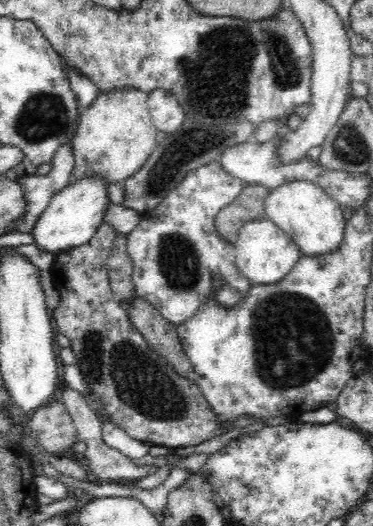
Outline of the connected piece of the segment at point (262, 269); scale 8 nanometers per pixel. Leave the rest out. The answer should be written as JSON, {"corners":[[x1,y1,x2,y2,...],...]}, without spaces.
{"corners":[[268,219,250,220,239,231,235,241,236,265,251,284,276,283,284,279,289,271,296,265,297,259,302,255,300,248,280,230,274,222]]}

